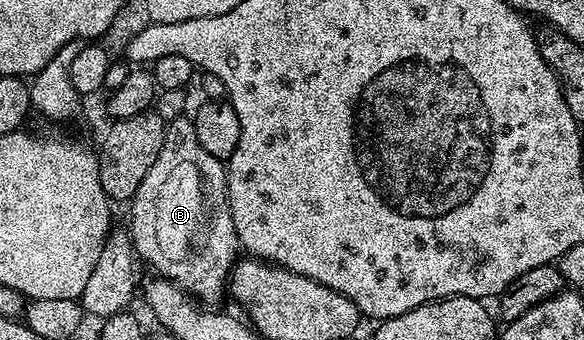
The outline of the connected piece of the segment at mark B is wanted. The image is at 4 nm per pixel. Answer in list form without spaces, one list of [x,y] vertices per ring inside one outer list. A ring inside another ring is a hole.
[[[184,114],[176,120],[166,121],[161,154],[157,154],[157,162],[149,166],[149,174],[145,174],[141,186],[137,186],[137,194],[131,197],[129,207],[131,246],[136,257],[142,263],[144,260],[154,275],[172,280],[178,288],[204,305],[218,305],[218,300],[228,291],[231,270],[237,263],[241,249],[227,205],[227,170],[224,161],[213,158],[213,154],[209,154],[209,150],[197,142],[195,122],[190,115]]]

